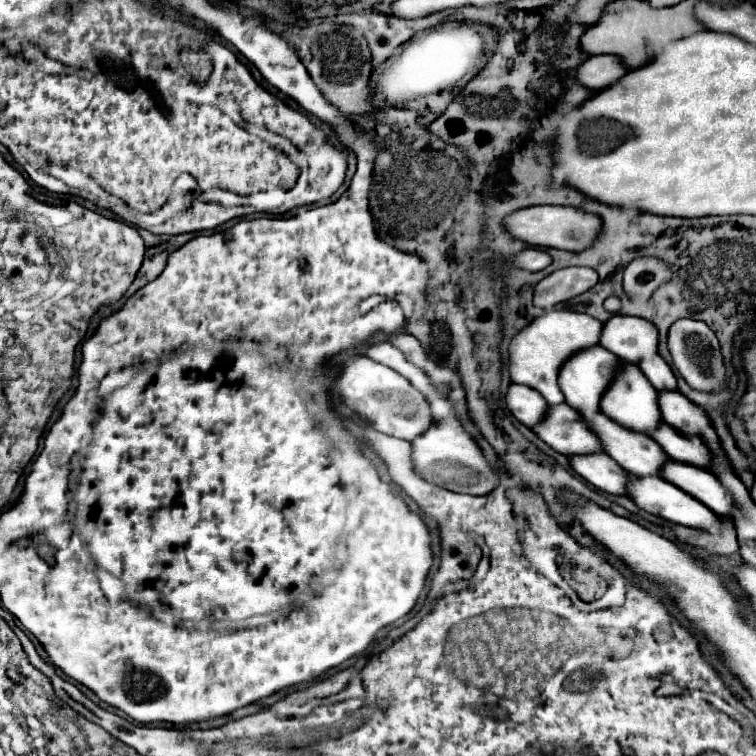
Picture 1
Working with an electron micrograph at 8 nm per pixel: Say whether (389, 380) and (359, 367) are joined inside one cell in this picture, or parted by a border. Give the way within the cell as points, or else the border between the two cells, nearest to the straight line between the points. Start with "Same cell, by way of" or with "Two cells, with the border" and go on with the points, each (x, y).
Same cell, by way of (374, 381)

